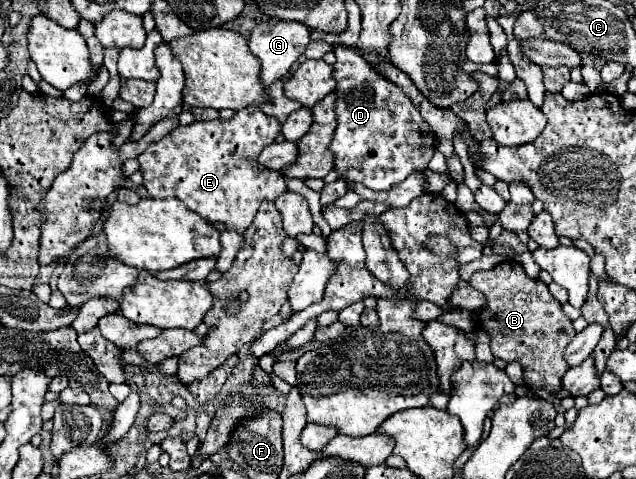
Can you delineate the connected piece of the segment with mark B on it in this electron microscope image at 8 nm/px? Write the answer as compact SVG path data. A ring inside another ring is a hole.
M502 261L490 271L478 271L472 275L470 285L486 295L486 307L478 313L476 327L490 333L494 357L506 363L520 361L526 385L552 393L560 391L562 377L570 369L564 361L564 349L576 331L548 287L540 279L530 279L518 261Z

